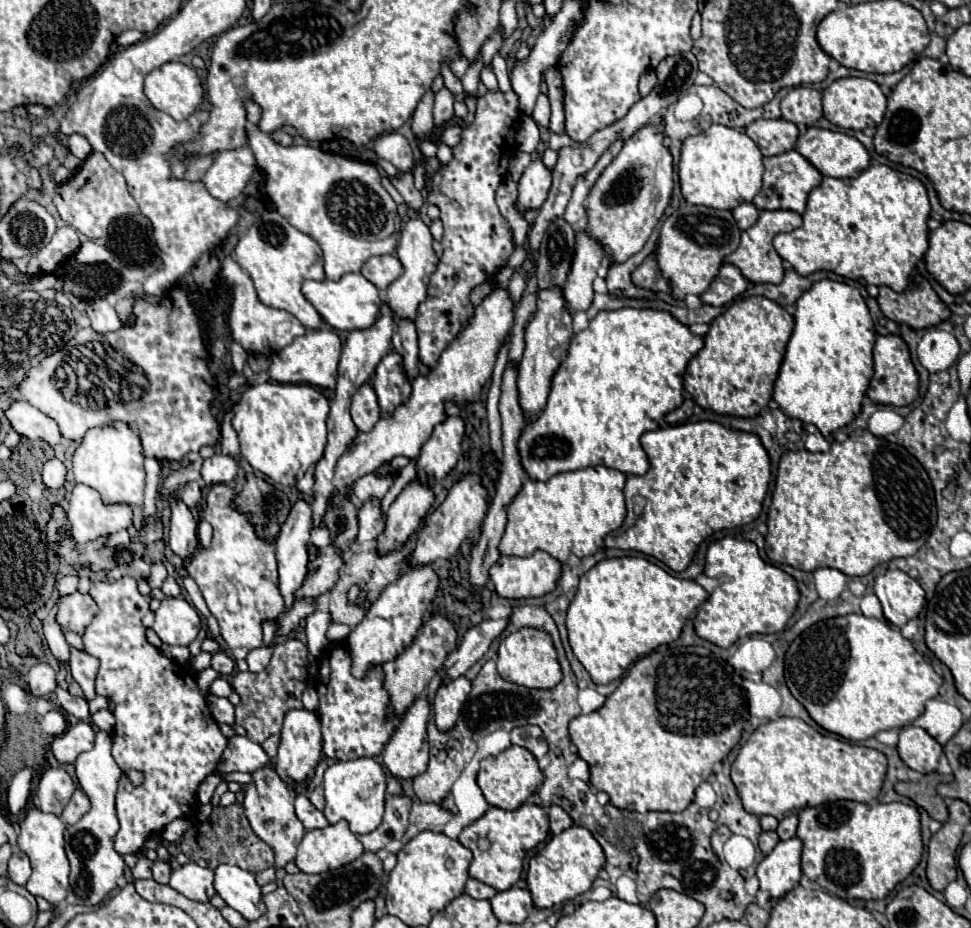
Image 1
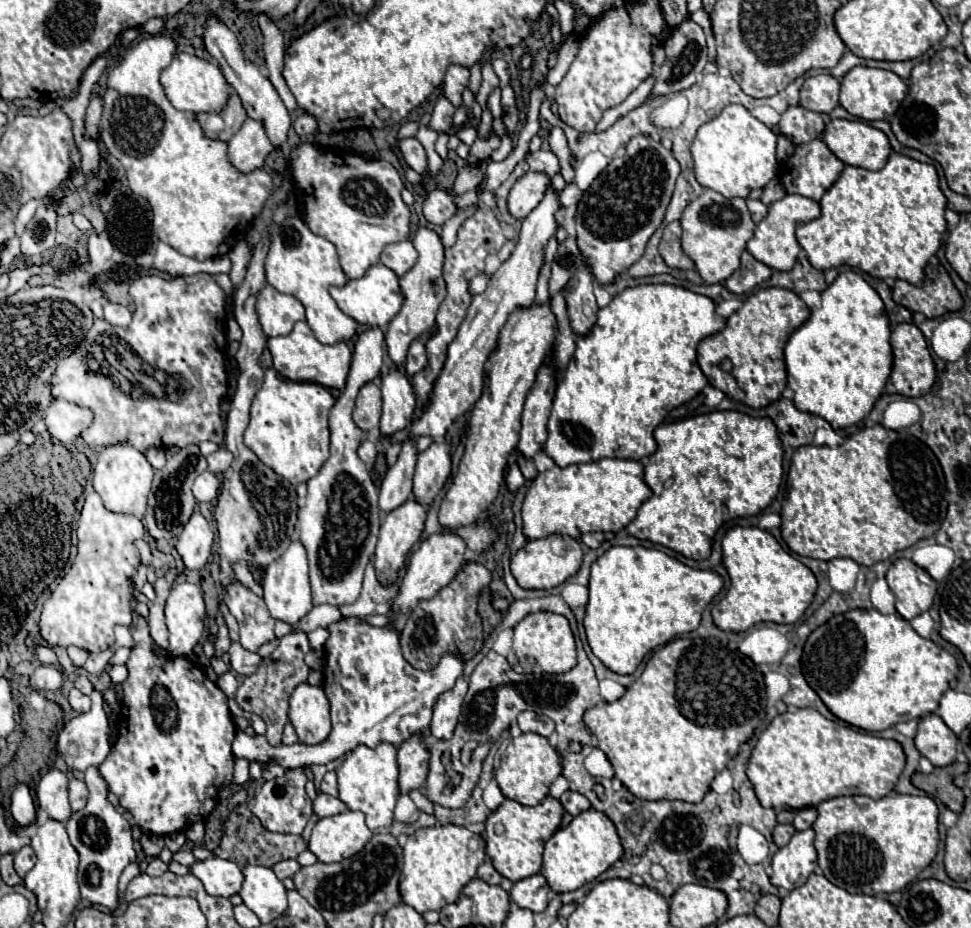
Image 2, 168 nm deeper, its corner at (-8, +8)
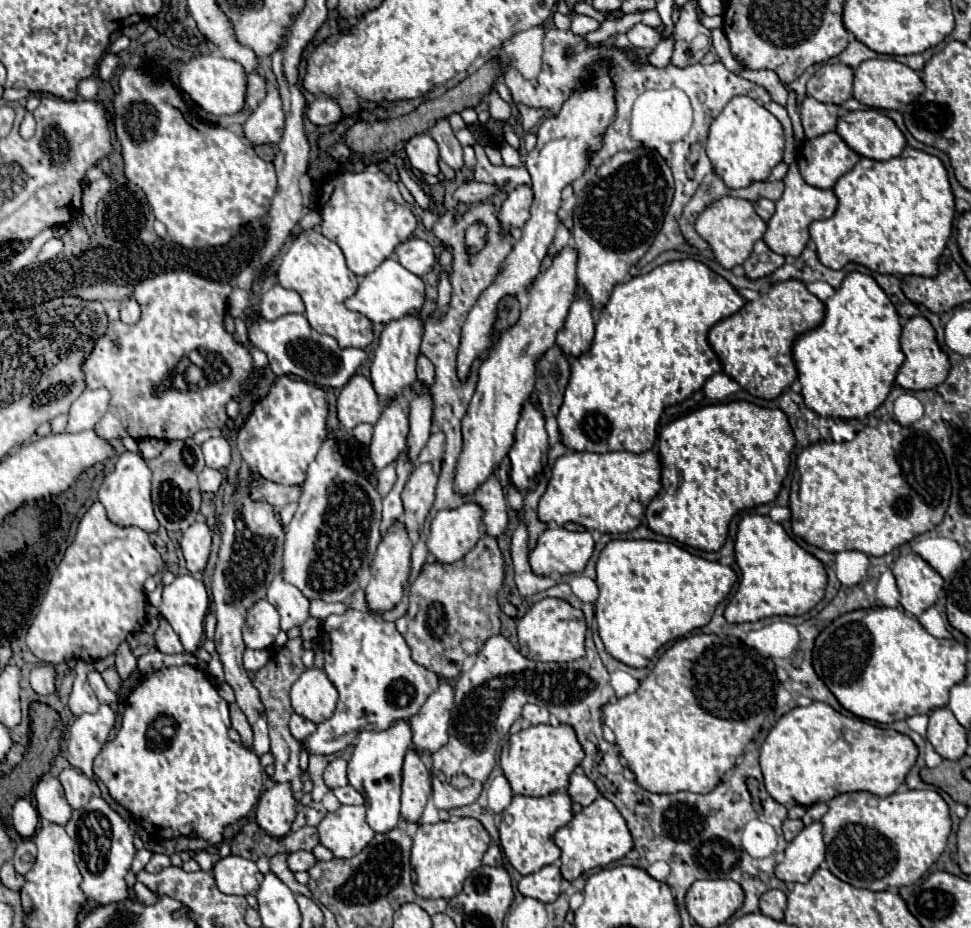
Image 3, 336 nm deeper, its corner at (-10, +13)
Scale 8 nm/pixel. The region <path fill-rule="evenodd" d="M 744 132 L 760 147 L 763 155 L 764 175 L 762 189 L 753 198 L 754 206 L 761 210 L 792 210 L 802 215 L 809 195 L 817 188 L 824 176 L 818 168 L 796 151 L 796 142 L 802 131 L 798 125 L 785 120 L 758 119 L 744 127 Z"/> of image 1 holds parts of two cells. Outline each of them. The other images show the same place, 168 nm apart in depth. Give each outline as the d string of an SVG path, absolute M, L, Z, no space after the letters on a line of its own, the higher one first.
M781 117L755 120L743 131L760 147L763 157L769 157L795 149L802 128Z
M796 149L788 150L779 156L763 157L764 175L762 189L753 198L754 206L761 210L792 210L802 215L809 195L817 188L824 176L818 168L806 160Z

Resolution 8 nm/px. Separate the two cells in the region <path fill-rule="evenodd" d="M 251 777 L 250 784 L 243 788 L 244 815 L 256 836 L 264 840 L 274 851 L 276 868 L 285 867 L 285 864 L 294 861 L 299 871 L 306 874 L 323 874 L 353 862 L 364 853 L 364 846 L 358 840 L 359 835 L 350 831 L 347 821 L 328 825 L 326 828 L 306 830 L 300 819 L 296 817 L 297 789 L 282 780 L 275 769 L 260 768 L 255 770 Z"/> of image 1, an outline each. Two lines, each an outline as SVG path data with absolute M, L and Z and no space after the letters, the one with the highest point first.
M270 767L255 770L251 777L250 784L243 788L245 790L245 798L242 803L244 815L256 836L264 840L274 851L275 867L285 867L285 864L295 860L298 845L302 842L304 833L307 832L300 819L296 817L297 789L282 780L275 769Z
M347 821L307 830L293 861L299 871L306 874L337 870L364 853L364 846L358 838L359 835L350 831Z

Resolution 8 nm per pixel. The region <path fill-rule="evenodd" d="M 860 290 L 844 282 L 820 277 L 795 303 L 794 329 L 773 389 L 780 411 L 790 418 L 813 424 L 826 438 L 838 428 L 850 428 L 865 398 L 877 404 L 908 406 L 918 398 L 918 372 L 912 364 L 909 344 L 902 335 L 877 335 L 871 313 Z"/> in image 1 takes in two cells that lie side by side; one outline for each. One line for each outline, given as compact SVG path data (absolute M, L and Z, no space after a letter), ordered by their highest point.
M820 277L795 303L794 329L773 389L780 411L813 424L826 438L838 428L850 428L874 376L873 349L877 331L860 290Z
M877 335L873 349L873 361L874 376L866 391L867 399L890 407L904 407L915 402L919 395L919 375L914 364L912 364L909 344L905 342L902 335Z

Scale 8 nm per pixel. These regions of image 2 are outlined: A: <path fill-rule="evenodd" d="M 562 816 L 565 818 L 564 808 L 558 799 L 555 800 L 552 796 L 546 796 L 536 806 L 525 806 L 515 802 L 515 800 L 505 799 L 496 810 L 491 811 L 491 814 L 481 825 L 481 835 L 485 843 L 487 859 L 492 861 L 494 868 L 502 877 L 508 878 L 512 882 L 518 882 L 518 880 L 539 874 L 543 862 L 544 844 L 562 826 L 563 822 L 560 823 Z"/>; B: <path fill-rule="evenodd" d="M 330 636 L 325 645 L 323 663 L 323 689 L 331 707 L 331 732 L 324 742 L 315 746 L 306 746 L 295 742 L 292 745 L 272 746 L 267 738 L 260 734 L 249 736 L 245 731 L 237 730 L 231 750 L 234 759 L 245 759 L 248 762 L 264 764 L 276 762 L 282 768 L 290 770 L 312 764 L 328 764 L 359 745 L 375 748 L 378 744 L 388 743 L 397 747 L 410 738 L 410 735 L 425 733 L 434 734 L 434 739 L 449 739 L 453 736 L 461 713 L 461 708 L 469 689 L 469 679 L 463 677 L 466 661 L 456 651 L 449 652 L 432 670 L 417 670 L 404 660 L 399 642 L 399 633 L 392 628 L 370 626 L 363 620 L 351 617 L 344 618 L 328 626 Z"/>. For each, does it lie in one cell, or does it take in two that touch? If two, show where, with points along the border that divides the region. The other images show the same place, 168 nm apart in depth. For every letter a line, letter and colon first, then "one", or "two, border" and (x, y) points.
A: one
B: two, border (462, 677), (459, 677), (451, 688), (435, 701), (428, 733)

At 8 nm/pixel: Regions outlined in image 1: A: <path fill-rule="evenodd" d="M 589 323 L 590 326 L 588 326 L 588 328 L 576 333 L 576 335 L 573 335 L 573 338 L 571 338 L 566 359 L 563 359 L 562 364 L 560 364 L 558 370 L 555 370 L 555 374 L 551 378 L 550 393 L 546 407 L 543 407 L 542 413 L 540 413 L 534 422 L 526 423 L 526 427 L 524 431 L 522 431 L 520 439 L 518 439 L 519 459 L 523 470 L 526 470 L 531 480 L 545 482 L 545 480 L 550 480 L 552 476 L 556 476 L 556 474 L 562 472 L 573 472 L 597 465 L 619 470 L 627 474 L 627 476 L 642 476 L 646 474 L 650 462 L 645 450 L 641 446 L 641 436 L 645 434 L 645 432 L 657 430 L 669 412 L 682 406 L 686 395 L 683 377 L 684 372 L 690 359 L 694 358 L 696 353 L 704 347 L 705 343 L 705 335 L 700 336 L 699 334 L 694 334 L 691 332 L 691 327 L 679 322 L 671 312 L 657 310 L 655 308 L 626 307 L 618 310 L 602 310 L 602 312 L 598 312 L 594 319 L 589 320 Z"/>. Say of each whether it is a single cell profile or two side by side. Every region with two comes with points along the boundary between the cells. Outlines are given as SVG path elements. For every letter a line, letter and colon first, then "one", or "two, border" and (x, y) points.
A: one

